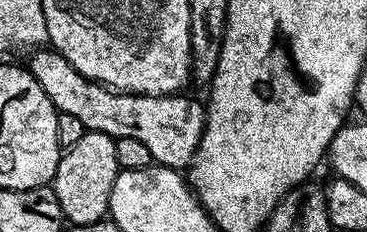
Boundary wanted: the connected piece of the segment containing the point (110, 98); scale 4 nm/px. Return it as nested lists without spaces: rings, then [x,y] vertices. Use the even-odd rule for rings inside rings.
[[[32,54],[29,70],[45,89],[56,111],[73,113],[77,121],[88,131],[105,133],[117,140],[134,137],[149,149],[152,160],[160,167],[183,169],[195,156],[199,139],[203,136],[205,107],[195,99],[186,99],[186,94],[174,95],[128,95],[126,91],[112,91],[110,87],[86,79],[62,55],[59,59],[37,59]]]

